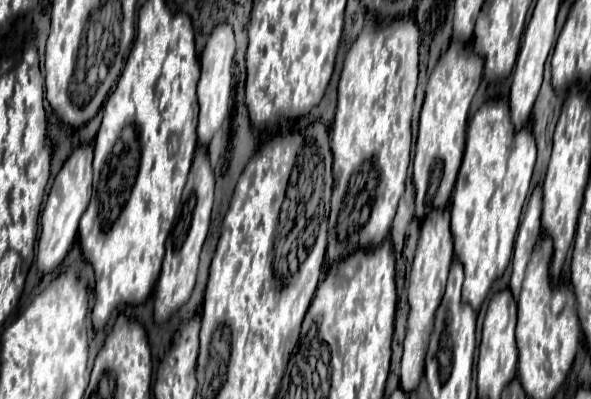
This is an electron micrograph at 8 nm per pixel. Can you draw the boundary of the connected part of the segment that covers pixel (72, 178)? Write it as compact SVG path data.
M80 146L78 150L72 152L72 156L66 160L66 164L62 166L62 170L58 172L54 186L48 194L46 206L42 210L42 232L40 232L40 240L38 240L38 252L36 252L36 266L40 274L50 274L54 272L62 260L66 258L76 232L78 232L78 222L80 216L84 214L84 210L88 208L90 196L92 196L92 156L94 150L92 146Z

